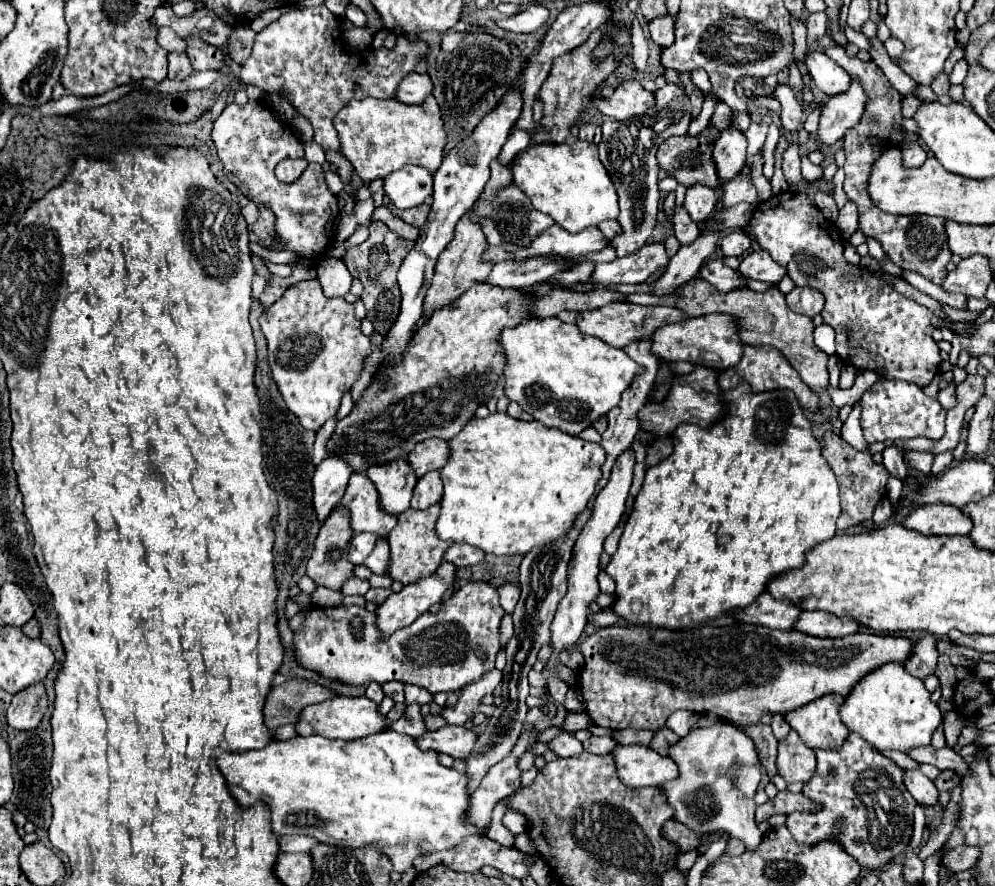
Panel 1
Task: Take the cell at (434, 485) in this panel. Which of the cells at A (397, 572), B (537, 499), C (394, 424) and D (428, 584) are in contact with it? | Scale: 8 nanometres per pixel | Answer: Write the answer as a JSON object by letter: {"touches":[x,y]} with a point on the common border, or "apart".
{"A":{"touches":[425,508]},"B":{"touches":[442,484]},"C":"apart","D":"apart"}

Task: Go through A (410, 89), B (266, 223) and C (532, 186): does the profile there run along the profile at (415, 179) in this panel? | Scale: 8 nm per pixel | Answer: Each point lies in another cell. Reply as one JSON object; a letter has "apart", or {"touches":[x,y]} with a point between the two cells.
{"A":"apart","B":"apart","C":"apart"}

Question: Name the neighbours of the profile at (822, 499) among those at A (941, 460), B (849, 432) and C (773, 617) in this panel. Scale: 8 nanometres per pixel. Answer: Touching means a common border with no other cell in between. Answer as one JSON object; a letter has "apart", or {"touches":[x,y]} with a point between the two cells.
{"A":"apart","B":"apart","C":{"touches":[750,603]}}

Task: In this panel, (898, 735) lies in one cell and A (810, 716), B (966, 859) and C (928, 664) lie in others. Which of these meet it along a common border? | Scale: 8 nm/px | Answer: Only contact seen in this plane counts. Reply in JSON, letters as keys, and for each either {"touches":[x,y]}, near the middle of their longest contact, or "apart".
{"A":{"touches":[841,718]},"B":"apart","C":{"touches":[911,674]}}

